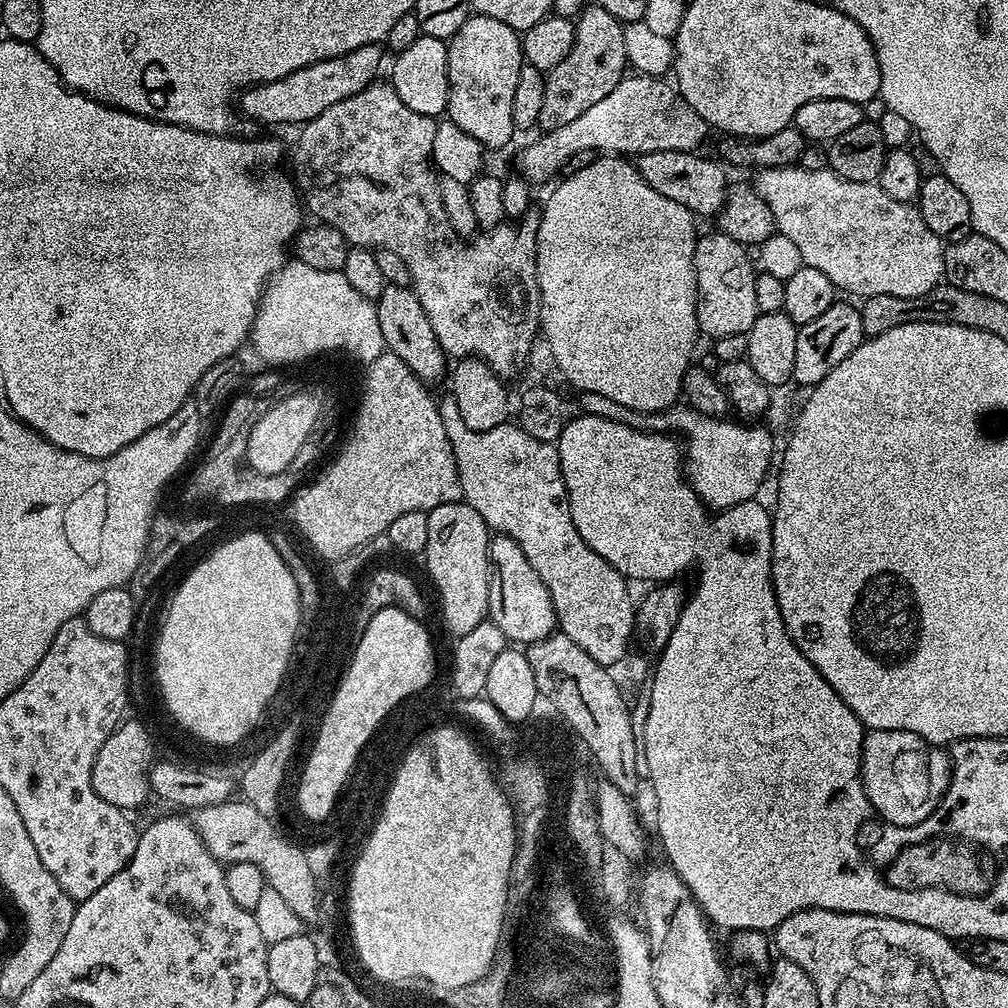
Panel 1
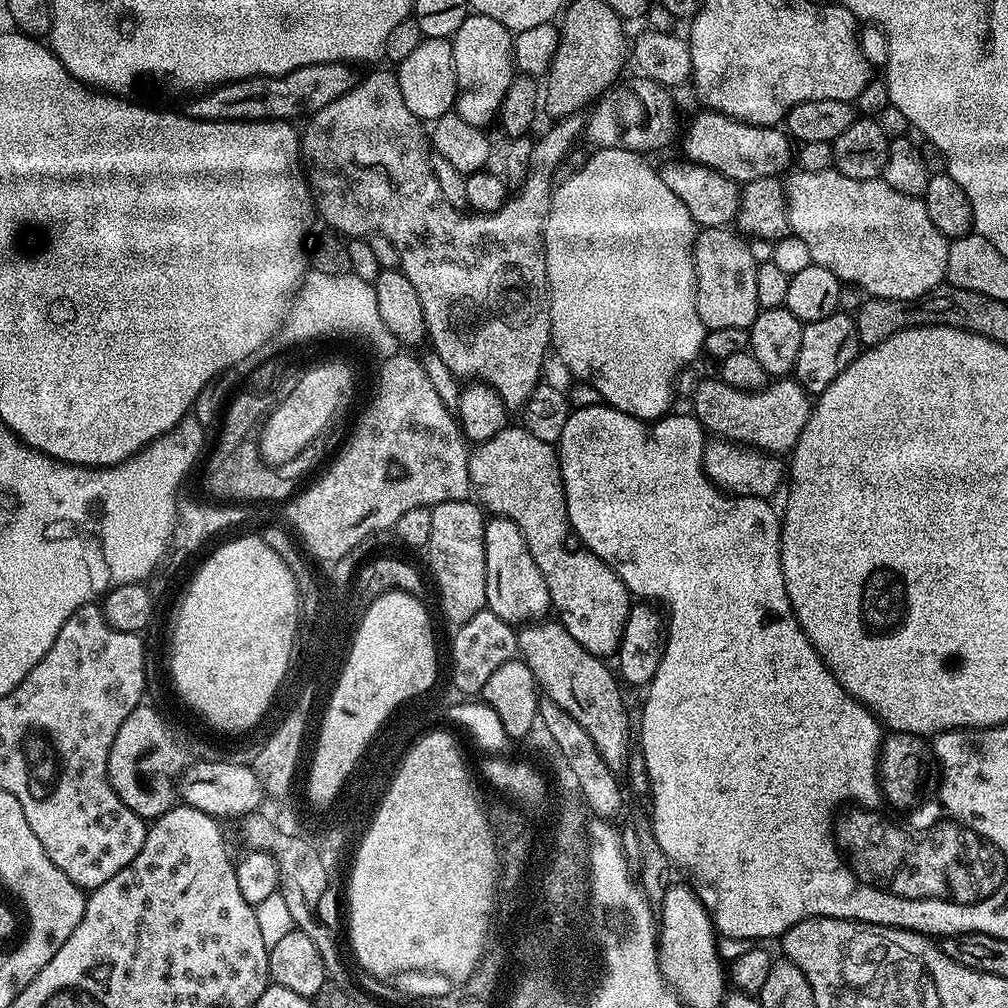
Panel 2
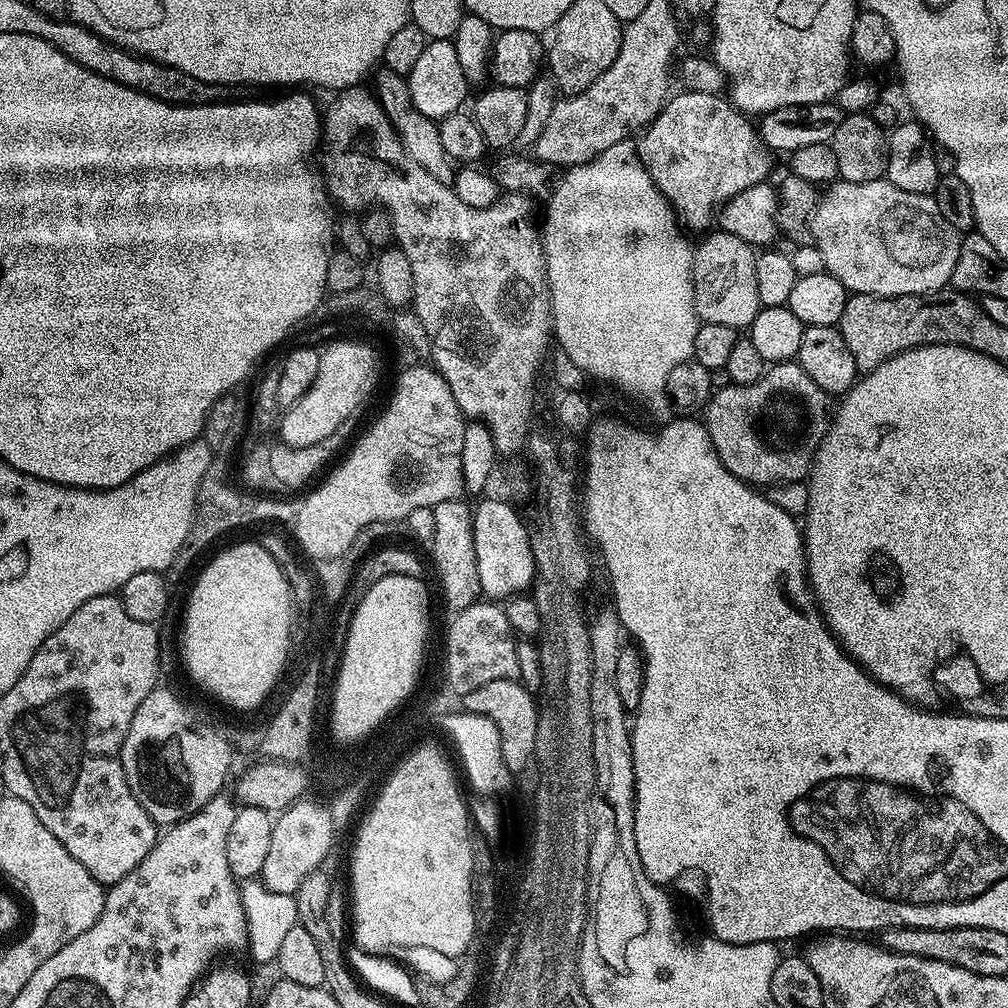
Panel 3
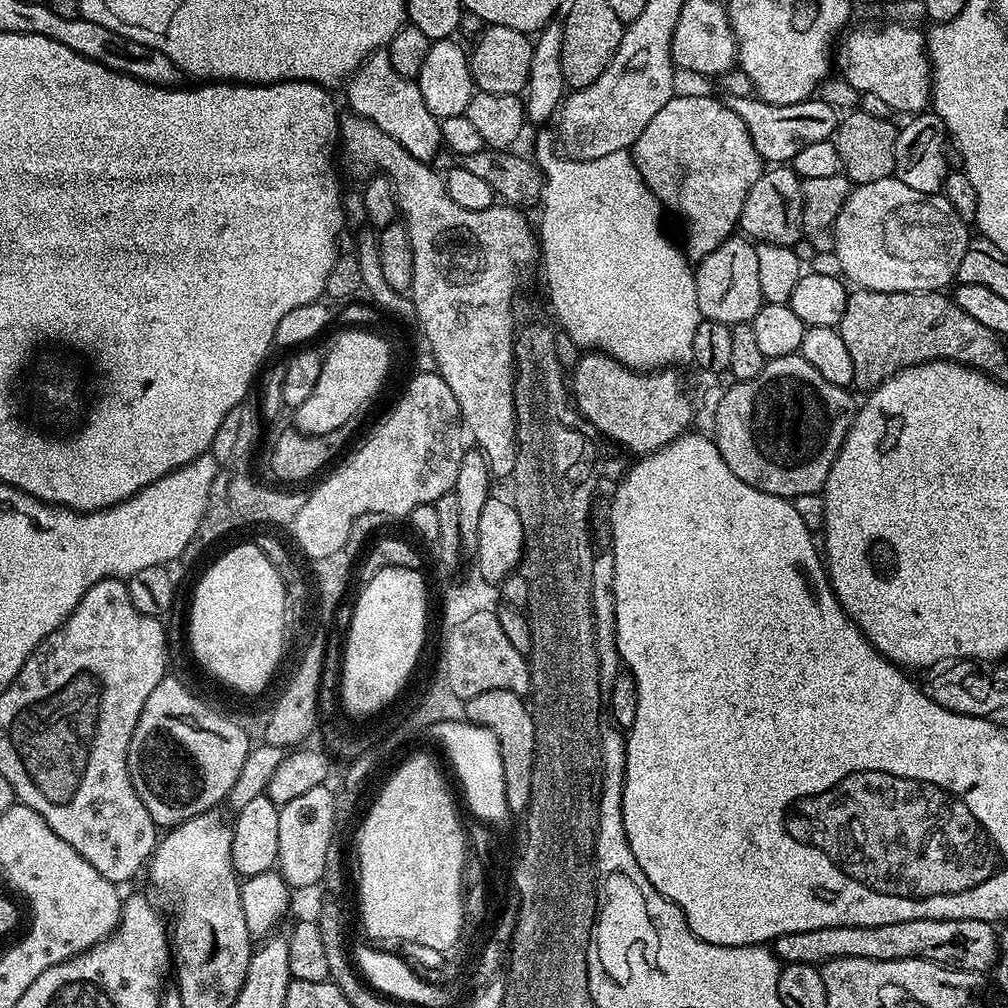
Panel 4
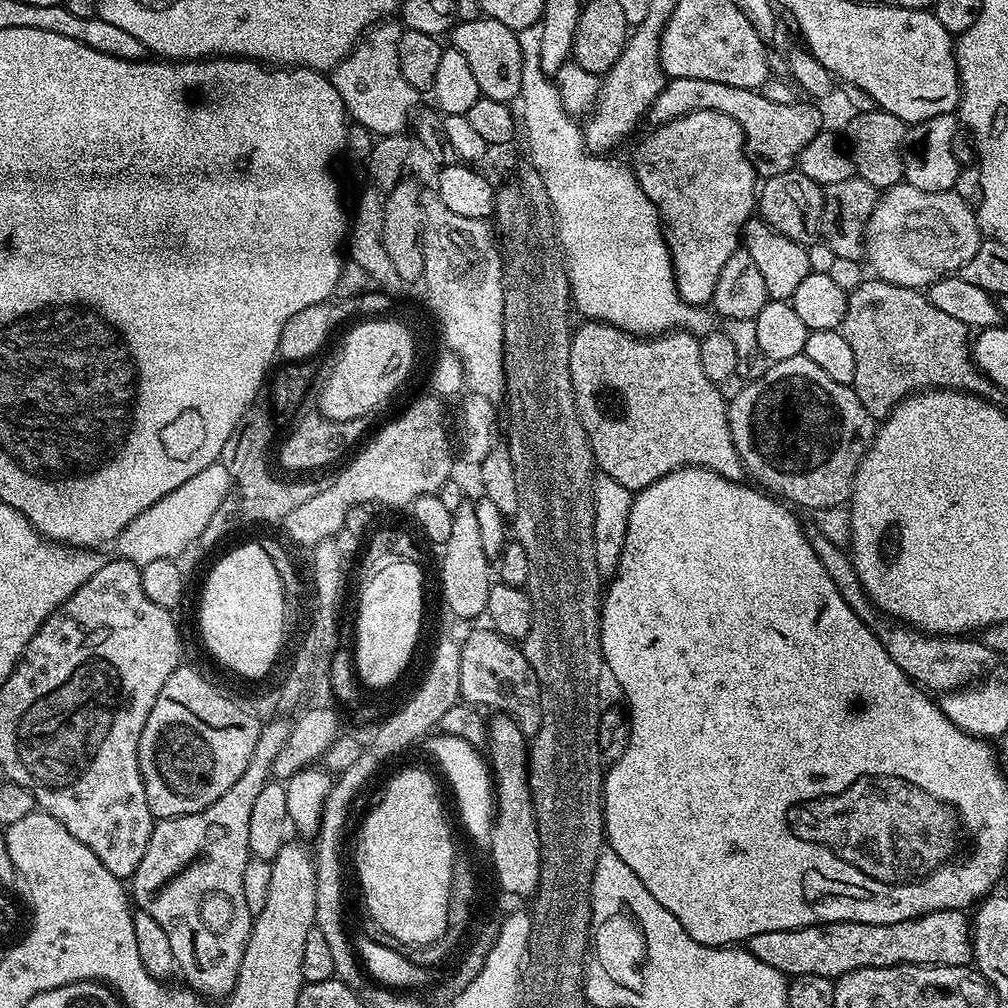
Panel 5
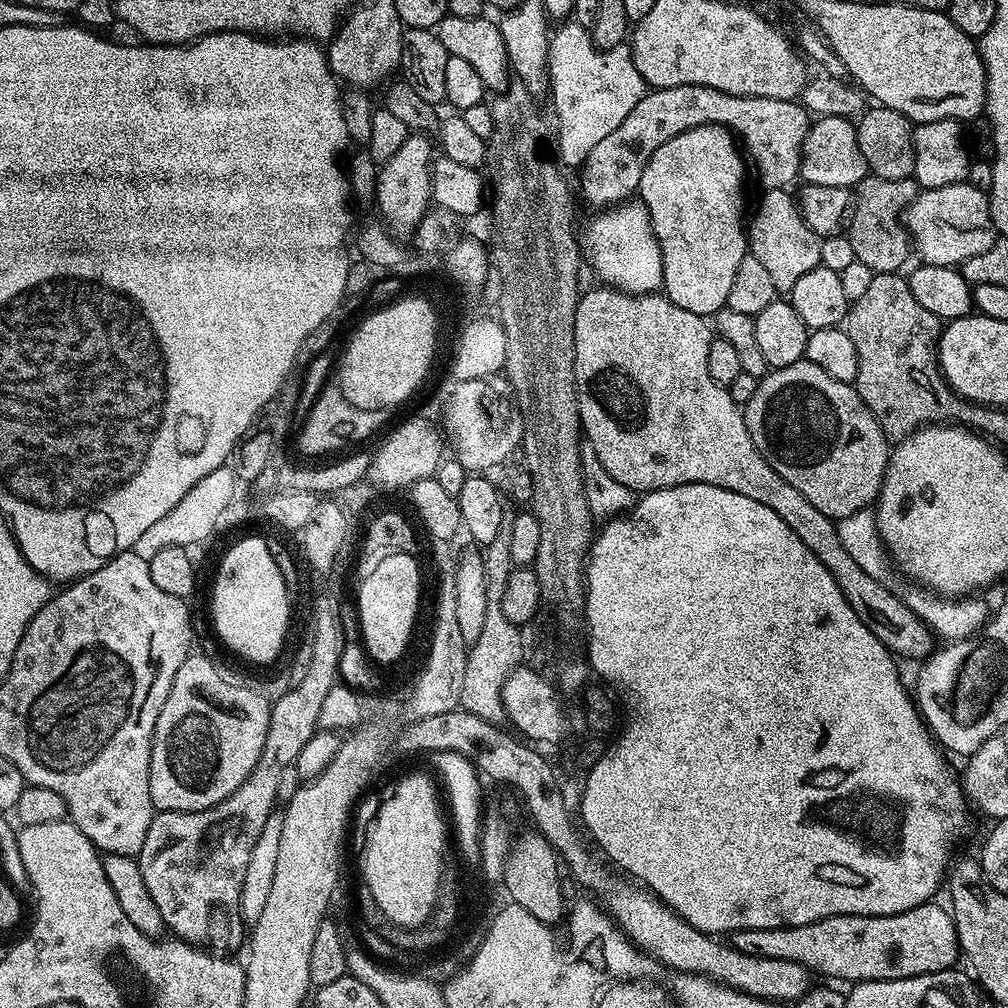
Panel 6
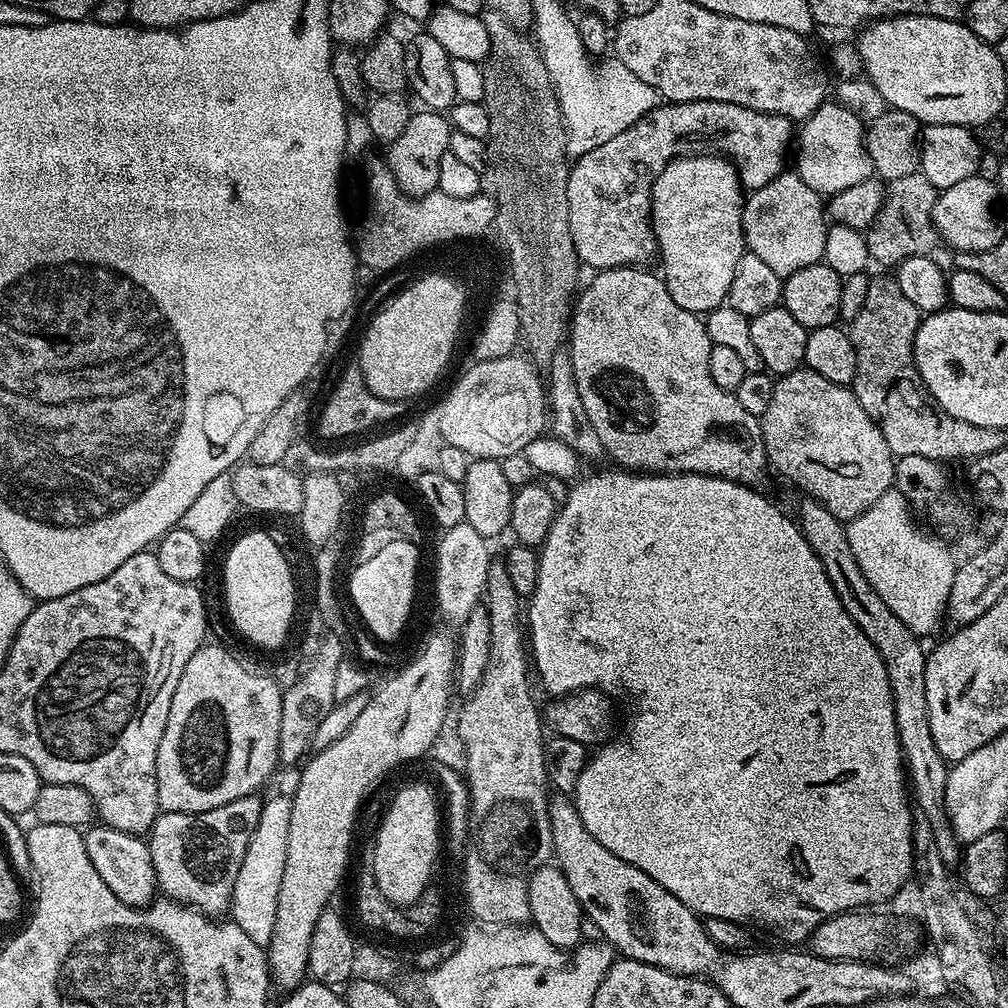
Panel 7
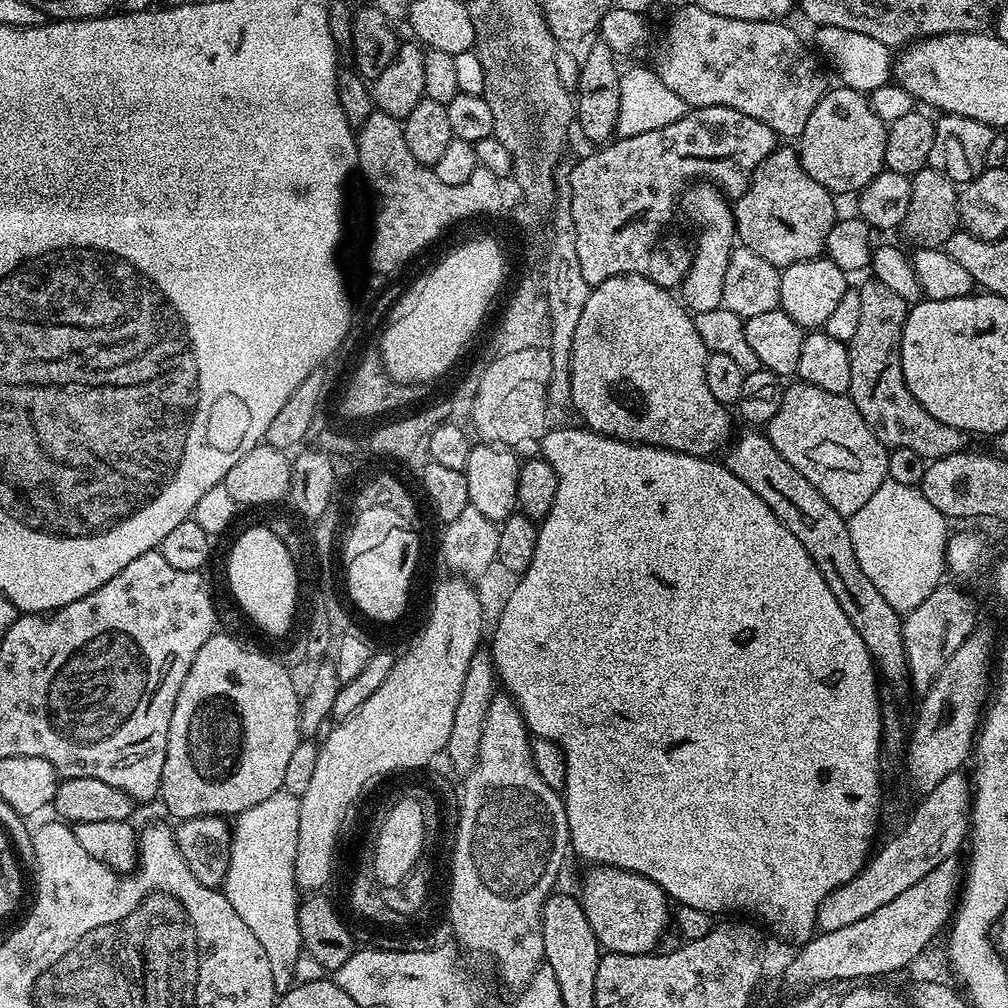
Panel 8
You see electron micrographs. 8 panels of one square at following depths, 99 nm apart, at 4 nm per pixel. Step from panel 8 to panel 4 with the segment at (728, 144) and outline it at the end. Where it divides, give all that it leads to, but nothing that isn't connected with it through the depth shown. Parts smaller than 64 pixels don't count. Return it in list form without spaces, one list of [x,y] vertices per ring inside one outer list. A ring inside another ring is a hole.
[[[751,95],[731,98],[730,106],[734,114],[742,118],[761,161],[768,163],[769,160],[772,166],[787,165],[799,145],[829,139],[838,123],[837,109],[819,98],[809,98],[797,104],[771,104]]]

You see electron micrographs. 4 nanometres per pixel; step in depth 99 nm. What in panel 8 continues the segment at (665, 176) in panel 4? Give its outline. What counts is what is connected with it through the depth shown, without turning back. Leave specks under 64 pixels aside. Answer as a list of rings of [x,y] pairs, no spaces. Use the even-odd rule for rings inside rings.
[[[693,182],[682,193],[682,212],[688,215],[696,227],[696,244],[692,248],[692,265],[678,289],[679,299],[689,312],[714,310],[722,305],[722,282],[726,278],[726,266],[737,243],[734,208],[723,192],[711,182]]]

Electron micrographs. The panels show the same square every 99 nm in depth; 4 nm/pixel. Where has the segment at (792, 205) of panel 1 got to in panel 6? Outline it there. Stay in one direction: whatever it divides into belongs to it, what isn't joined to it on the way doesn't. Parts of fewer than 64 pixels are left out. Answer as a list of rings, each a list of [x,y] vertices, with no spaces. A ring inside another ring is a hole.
[[[967,182],[941,188],[923,189],[916,199],[905,208],[902,219],[911,243],[914,245],[915,255],[917,252],[920,255],[919,259],[926,264],[959,266],[974,254],[982,254],[985,250],[990,250],[990,246],[998,239],[998,233],[992,226],[987,195]]]

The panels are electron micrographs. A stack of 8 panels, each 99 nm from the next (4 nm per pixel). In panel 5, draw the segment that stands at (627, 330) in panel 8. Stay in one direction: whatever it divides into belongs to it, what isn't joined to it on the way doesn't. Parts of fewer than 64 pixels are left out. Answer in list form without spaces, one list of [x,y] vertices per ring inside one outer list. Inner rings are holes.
[[[588,320],[581,328],[577,327],[572,333],[570,342],[570,382],[574,386],[574,402],[578,410],[578,418],[588,435],[592,453],[596,459],[596,467],[603,475],[614,478],[614,482],[622,482],[622,486],[629,488],[632,493],[637,493],[648,484],[660,480],[666,474],[675,472],[678,468],[695,466],[697,468],[710,468],[722,478],[737,482],[745,479],[744,464],[740,461],[738,450],[734,446],[734,438],[730,438],[728,425],[728,405],[722,398],[718,385],[706,378],[702,370],[702,354],[700,342],[691,332],[683,330],[669,330],[661,335],[651,338],[634,336],[630,332],[623,332],[612,324],[605,324],[603,320]],[[812,530],[808,532],[808,541],[814,554],[826,566],[826,574],[838,586],[838,594],[846,598],[850,610],[870,626],[870,630],[886,646],[886,654],[898,662],[914,683],[923,686],[932,694],[947,694],[961,686],[971,685],[985,675],[987,668],[992,668],[998,660],[997,653],[991,652],[979,639],[958,636],[938,636],[925,634],[919,628],[913,628],[903,622],[897,622],[893,617],[883,613],[867,596],[864,595],[862,582],[856,577],[852,565],[851,555],[841,545],[830,542],[821,532]],[[976,639],[976,640],[972,640]],[[984,672],[984,673],[983,673]]]

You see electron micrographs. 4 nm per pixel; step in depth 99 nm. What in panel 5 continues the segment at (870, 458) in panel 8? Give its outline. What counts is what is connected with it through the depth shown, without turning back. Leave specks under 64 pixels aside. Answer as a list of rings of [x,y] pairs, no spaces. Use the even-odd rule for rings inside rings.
[[[801,354],[794,358],[786,358],[785,360],[777,360],[769,363],[766,374],[762,374],[762,378],[758,378],[757,380],[747,381],[742,390],[742,394],[738,394],[738,398],[727,401],[727,405],[730,438],[734,438],[734,446],[738,450],[740,461],[744,464],[745,473],[747,473],[749,477],[753,476],[753,478],[757,480],[753,481],[755,481],[761,489],[764,489],[773,497],[795,506],[797,509],[809,508],[809,510],[815,510],[818,508],[838,508],[849,503],[852,495],[852,478],[856,474],[856,467],[860,465],[861,458],[864,457],[865,452],[867,452],[869,446],[872,445],[872,438],[875,436],[877,429],[874,418],[868,413],[866,406],[862,406],[862,402],[851,384],[834,382],[834,378],[827,376],[815,362],[810,362],[810,358],[806,358]]]

